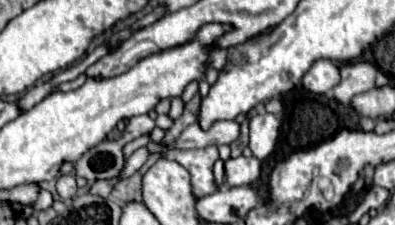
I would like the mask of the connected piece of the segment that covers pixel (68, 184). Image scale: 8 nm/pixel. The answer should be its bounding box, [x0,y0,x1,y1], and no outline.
[56,176,76,198]

